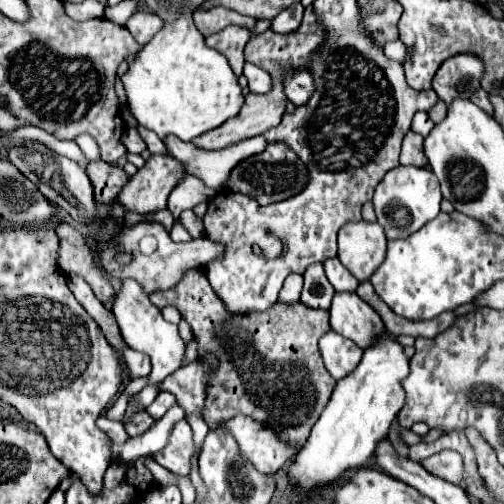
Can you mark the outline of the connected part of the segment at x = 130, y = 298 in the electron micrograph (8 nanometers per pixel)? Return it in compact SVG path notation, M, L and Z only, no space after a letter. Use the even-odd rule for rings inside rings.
M125 279L121 283L121 291L115 297L115 303L113 303L113 315L115 315L117 323L119 323L119 329L121 329L121 335L123 335L125 343L131 349L135 349L135 351L141 351L141 353L149 355L151 365L153 365L149 377L131 380L120 393L119 399L107 409L105 417L111 419L111 421L119 421L121 423L123 417L125 417L123 411L125 411L125 407L128 405L129 397L137 394L146 386L151 385L151 383L163 381L165 377L169 377L171 373L175 373L183 365L185 343L183 343L181 335L179 335L177 325L163 319L161 311L149 301L149 297L143 293L143 289L139 287L139 283L133 281L133 279Z

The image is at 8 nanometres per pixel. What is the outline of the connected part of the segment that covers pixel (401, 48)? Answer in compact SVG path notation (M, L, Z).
M401 41L387 43L387 47L385 47L385 55L387 55L389 59L393 59L393 61L403 63L403 61L405 61L405 57L407 57L407 47L405 47Z

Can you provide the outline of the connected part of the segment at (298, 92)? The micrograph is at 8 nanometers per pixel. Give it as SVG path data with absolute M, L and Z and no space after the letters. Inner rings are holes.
M289 71L289 75L285 77L285 91L287 91L289 101L295 107L305 105L311 99L313 91L315 91L315 83L313 83L311 73L307 73L307 71Z

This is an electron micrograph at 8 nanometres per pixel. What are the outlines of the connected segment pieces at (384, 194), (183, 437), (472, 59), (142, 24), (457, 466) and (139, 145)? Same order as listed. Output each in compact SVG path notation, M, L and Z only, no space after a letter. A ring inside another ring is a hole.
M399 165L385 173L383 181L375 187L373 207L377 215L377 223L383 227L387 239L405 239L419 231L425 223L439 215L441 191L439 181L435 179L433 171L425 167L405 167Z
M181 419L173 431L167 447L159 453L155 453L155 461L169 469L171 473L177 473L181 477L189 477L191 473L191 461L197 453L197 445L193 441L193 431L185 419Z
M459 53L449 57L433 79L433 91L449 107L453 99L469 99L481 89L481 77L485 73L483 61L473 53ZM461 87L461 91L459 91Z
M137 11L137 13L133 13L129 17L129 21L127 21L125 27L131 31L133 39L143 47L163 27L163 21L159 17L155 17L155 15L151 15L149 11Z
M441 451L421 461L421 465L435 477L461 485L461 455L455 451Z
M129 129L127 135L123 135L123 143L125 143L129 153L143 153L147 149L147 145L141 139L141 135L137 133L137 129Z

